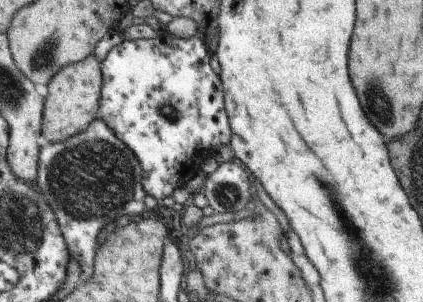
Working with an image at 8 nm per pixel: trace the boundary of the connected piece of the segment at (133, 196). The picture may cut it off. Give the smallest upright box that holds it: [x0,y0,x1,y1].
[35,119,147,283]

